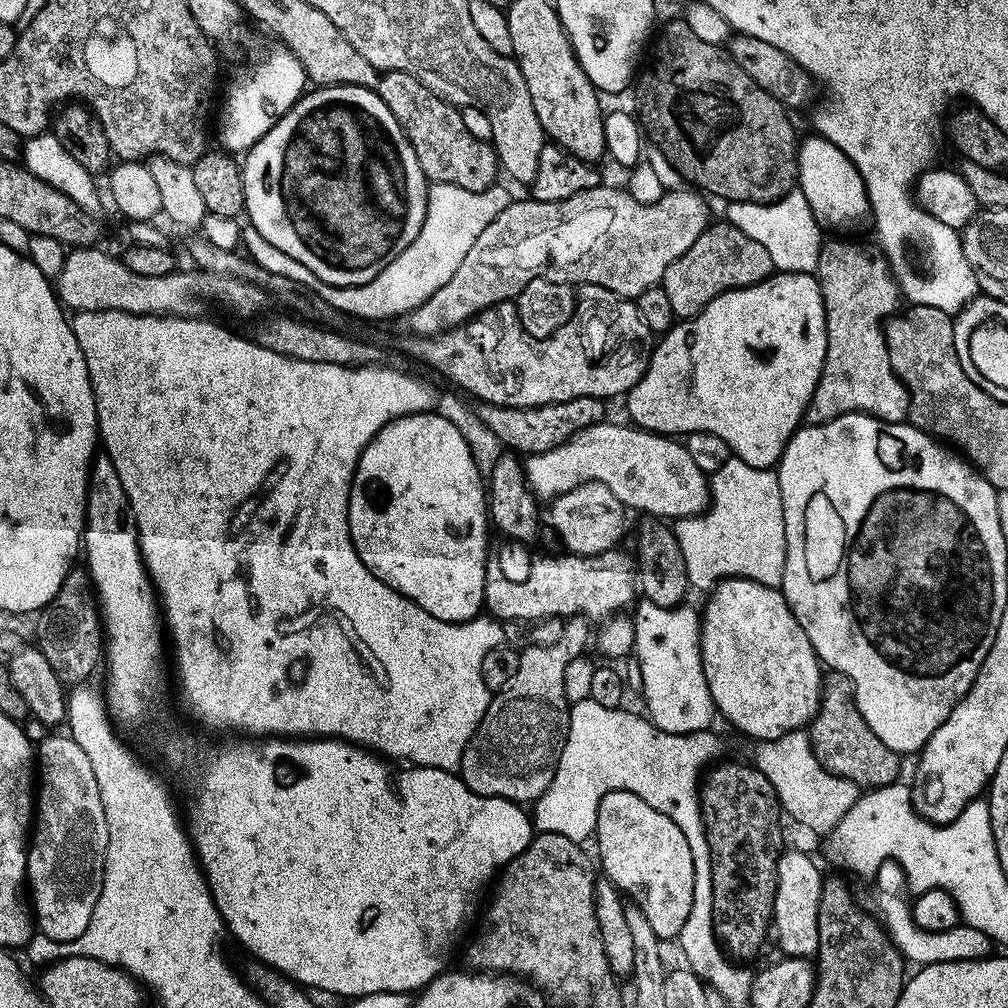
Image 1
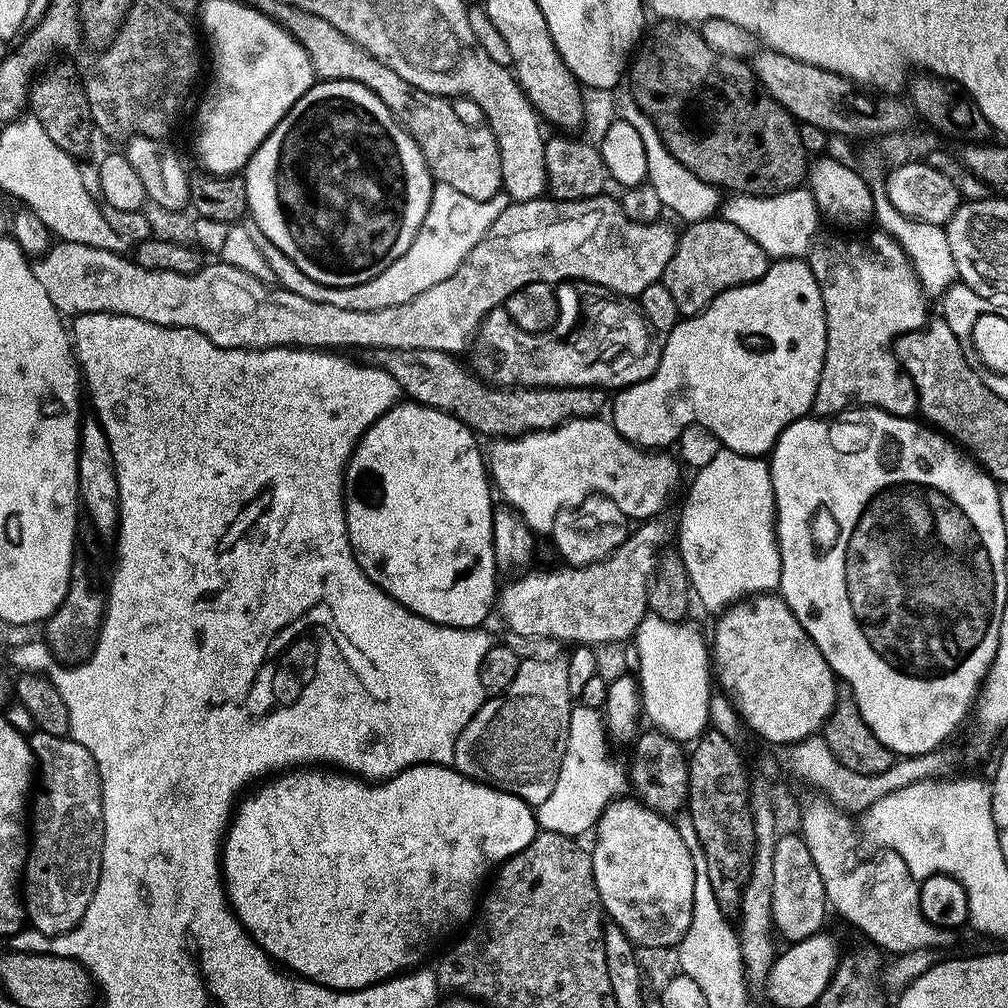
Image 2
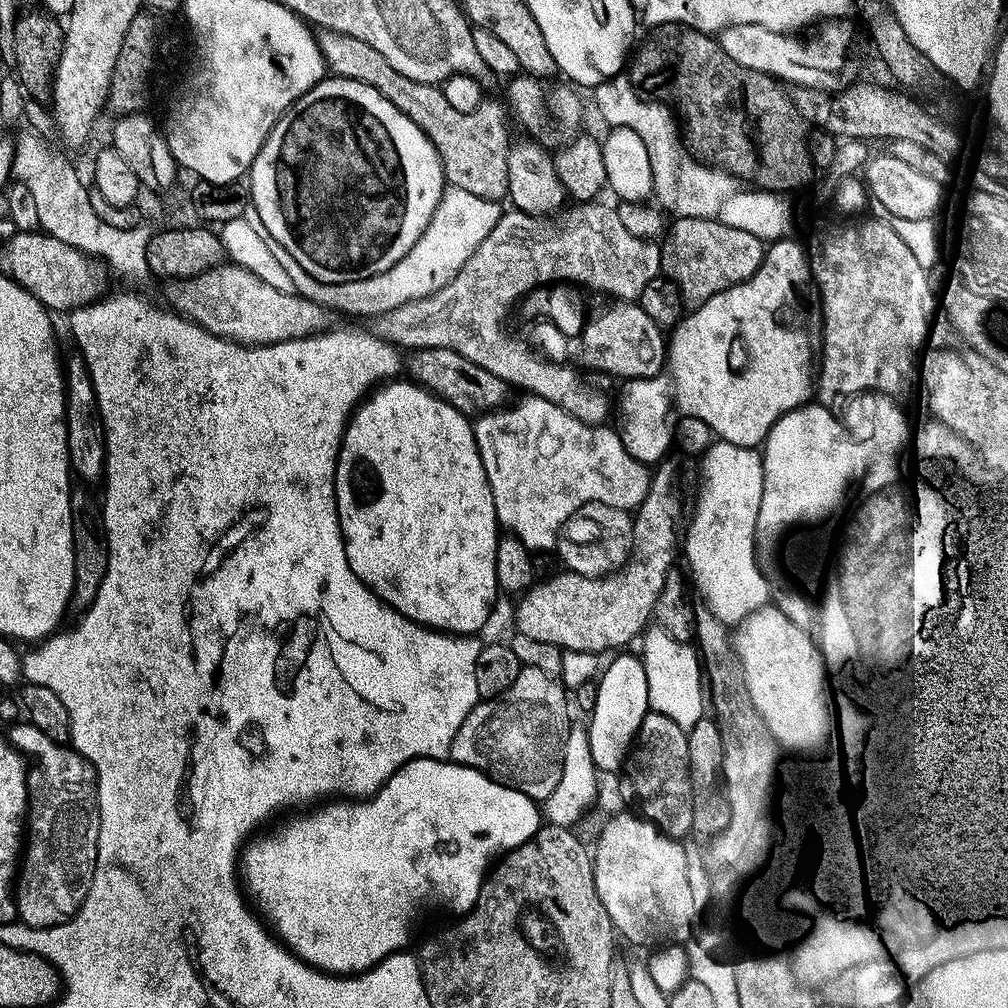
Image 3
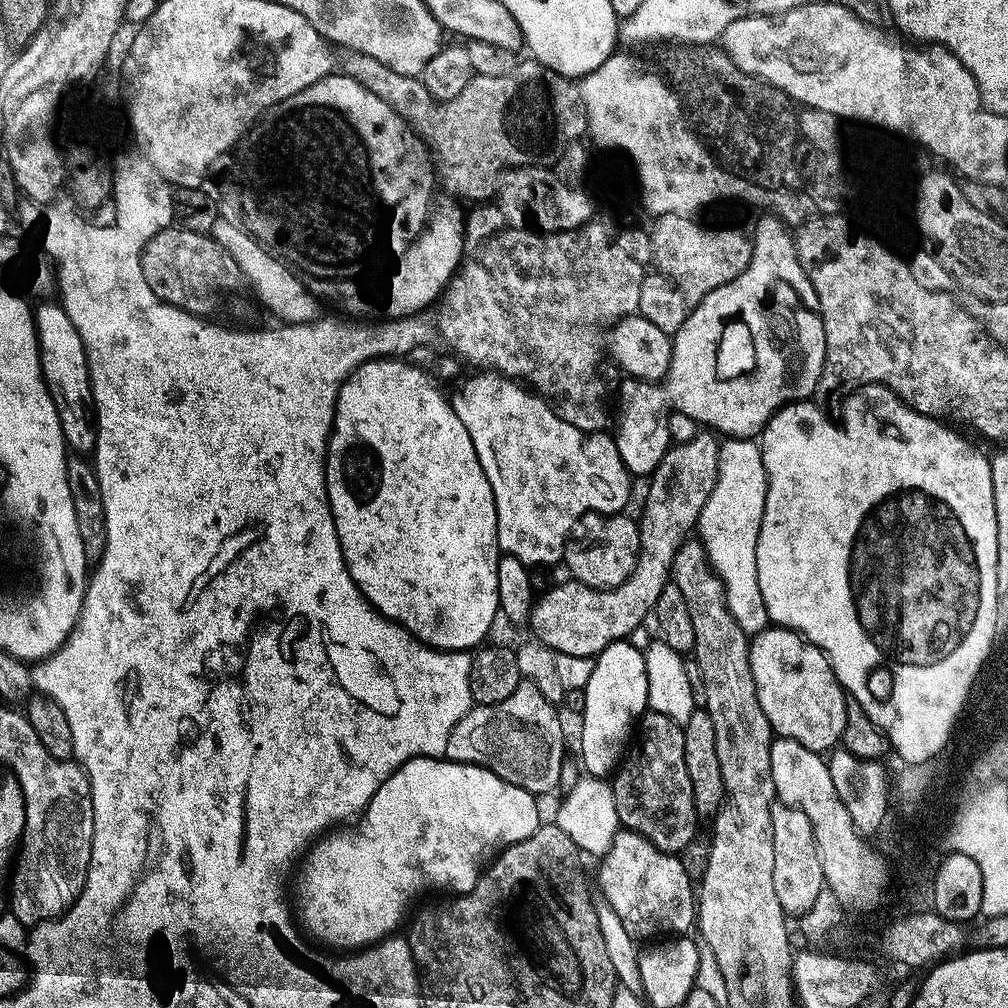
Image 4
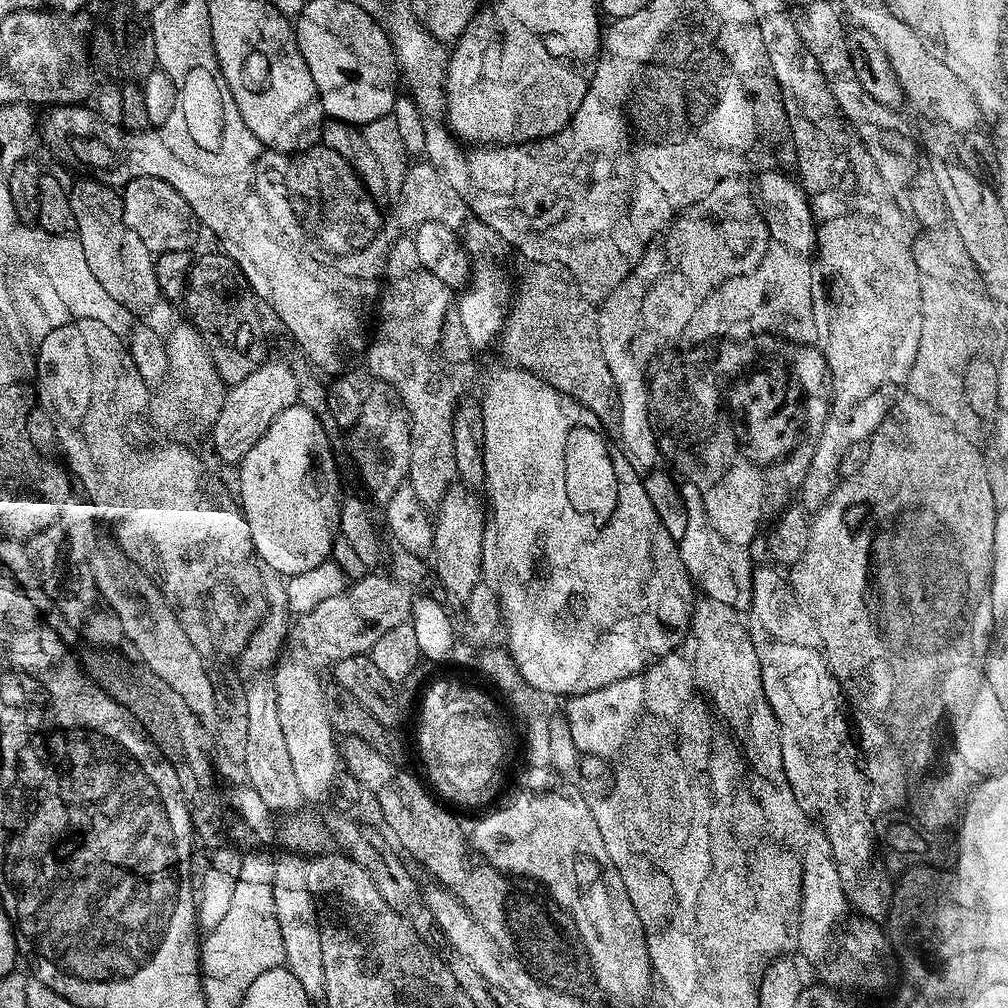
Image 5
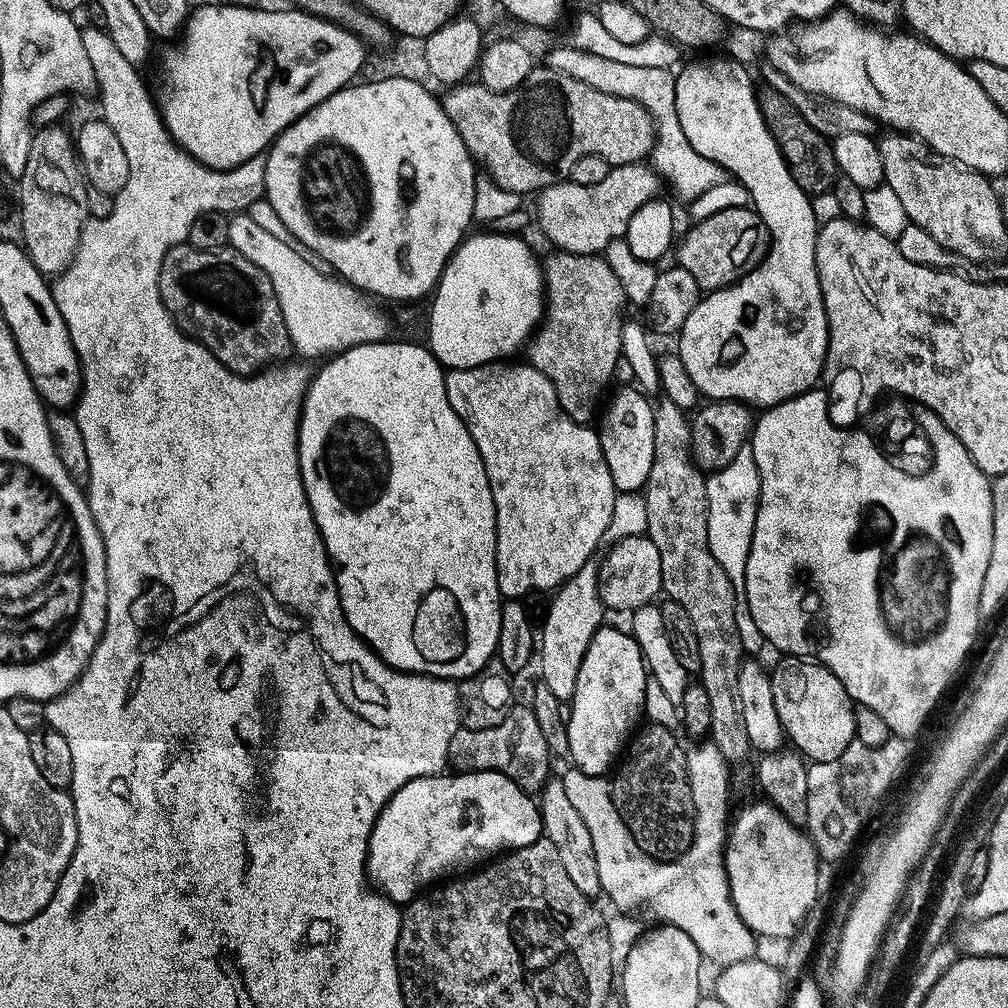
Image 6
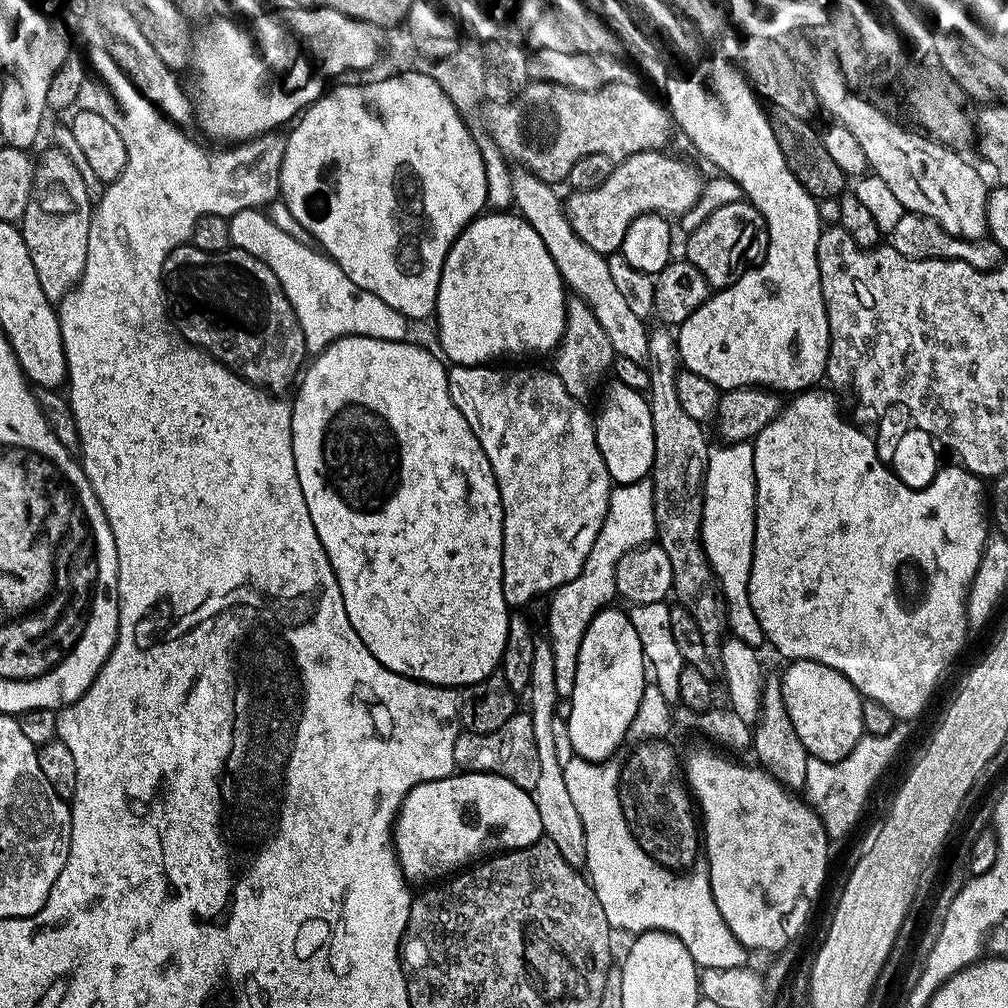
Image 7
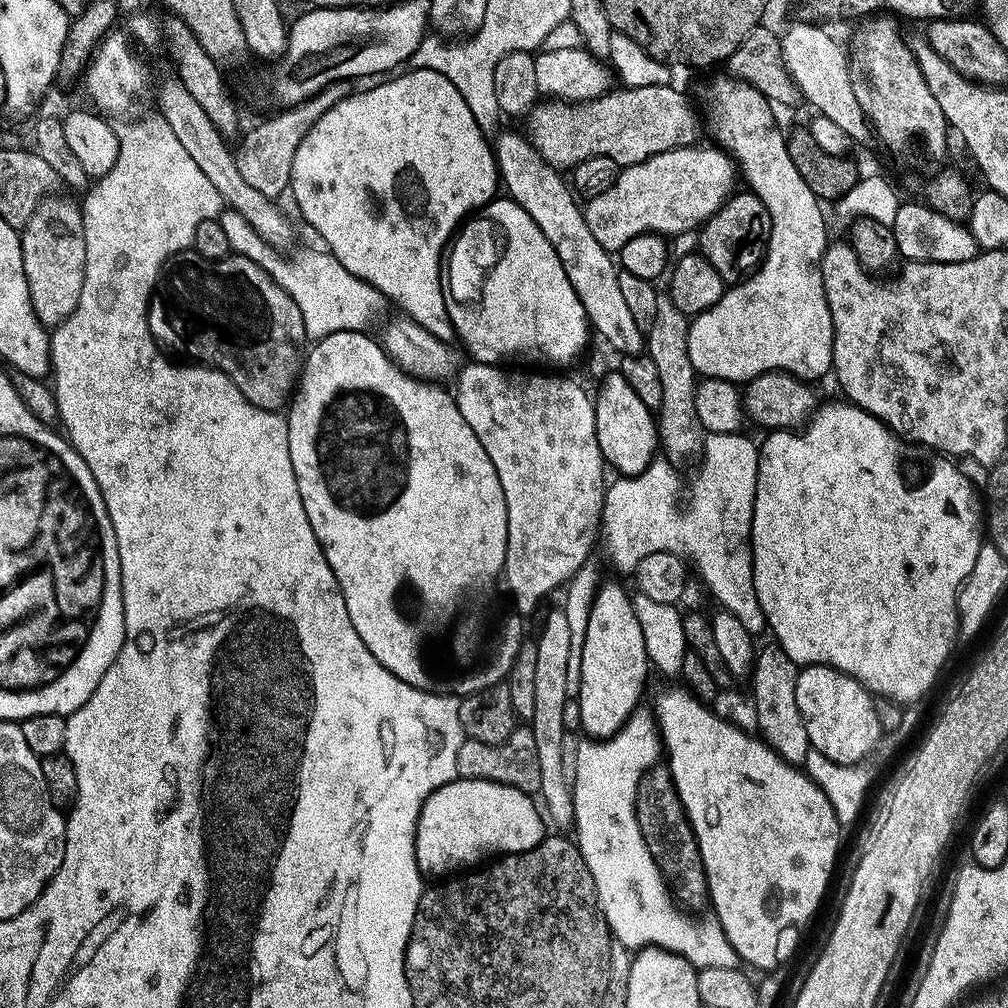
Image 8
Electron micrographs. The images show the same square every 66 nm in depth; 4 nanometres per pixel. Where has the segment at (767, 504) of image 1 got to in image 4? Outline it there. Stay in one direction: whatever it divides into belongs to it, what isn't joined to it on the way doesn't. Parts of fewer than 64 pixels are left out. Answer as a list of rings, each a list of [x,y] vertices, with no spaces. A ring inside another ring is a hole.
[[[752,438],[725,439],[718,454],[718,478],[700,515],[698,539],[704,545],[704,553],[716,577],[724,584],[730,614],[734,614],[738,626],[749,634],[761,632],[770,624],[762,590],[758,590],[756,565],[756,547],[767,493],[768,479],[759,443]]]

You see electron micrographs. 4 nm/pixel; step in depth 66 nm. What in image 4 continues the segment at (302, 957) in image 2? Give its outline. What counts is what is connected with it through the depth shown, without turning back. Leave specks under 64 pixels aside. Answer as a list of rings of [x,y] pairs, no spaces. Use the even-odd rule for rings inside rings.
[[[416,756],[412,760],[408,760],[407,762],[405,762],[405,764],[403,764],[402,767],[397,770],[397,772],[392,772],[390,774],[390,778],[386,778],[386,782],[382,782],[382,786],[374,794],[374,798],[368,803],[367,808],[364,809],[362,815],[359,817],[358,823],[355,825],[355,827],[357,826],[356,832],[344,832],[348,830],[329,831],[327,834],[321,836],[320,839],[317,840],[316,843],[308,849],[306,855],[303,857],[302,863],[299,865],[299,868],[301,868],[300,881],[298,881],[296,884],[296,904],[294,900],[294,916],[295,919],[298,921],[299,927],[303,929],[303,931],[307,933],[307,935],[309,932],[309,934],[312,935],[318,943],[325,944],[325,946],[328,947],[328,950],[360,950],[365,947],[369,947],[390,935],[393,935],[399,929],[397,927],[403,920],[408,908],[411,906],[412,902],[416,898],[432,890],[452,892],[451,894],[463,894],[469,892],[470,890],[474,890],[474,886],[478,882],[478,878],[480,877],[481,872],[484,871],[486,865],[489,863],[489,861],[493,859],[493,857],[497,855],[497,853],[505,848],[509,848],[509,846],[512,844],[517,844],[518,842],[522,842],[526,838],[530,838],[530,834],[534,834],[534,830],[536,828],[539,828],[542,823],[542,817],[540,817],[540,808],[538,805],[536,805],[536,802],[538,802],[538,800],[535,795],[532,795],[524,789],[519,789],[518,786],[511,785],[510,782],[504,781],[498,776],[498,774],[492,772],[490,769],[485,768],[484,766],[479,766],[477,764],[456,763],[452,760],[447,760],[445,758],[433,758],[431,756]]]

